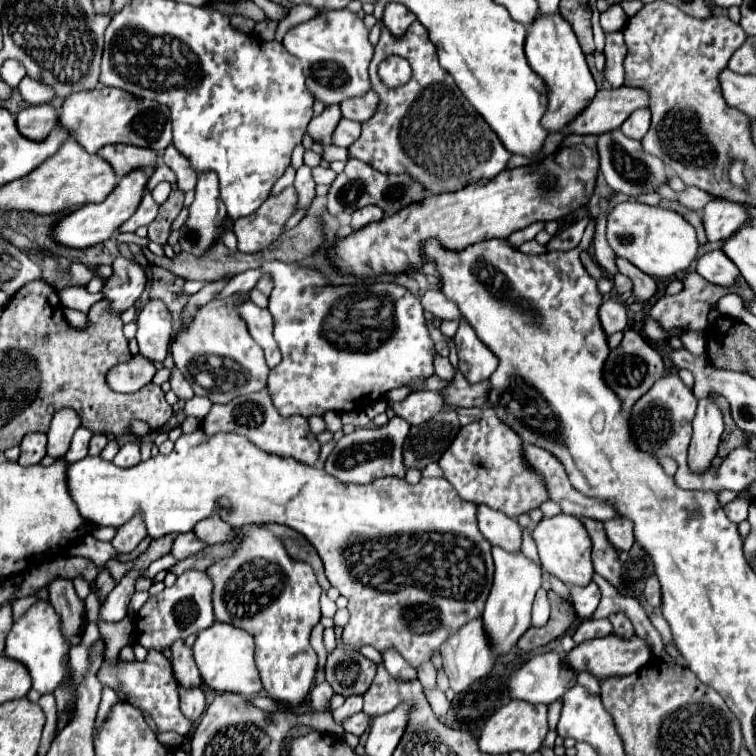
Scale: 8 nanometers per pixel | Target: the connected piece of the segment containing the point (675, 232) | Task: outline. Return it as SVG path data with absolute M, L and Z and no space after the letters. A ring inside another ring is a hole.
M635 200L615 204L613 210L607 214L607 242L619 258L629 260L633 266L637 266L641 272L653 278L671 278L677 272L685 272L687 266L695 260L697 248L699 248L695 228L681 214L677 214L675 210L667 210L667 208L647 206Z

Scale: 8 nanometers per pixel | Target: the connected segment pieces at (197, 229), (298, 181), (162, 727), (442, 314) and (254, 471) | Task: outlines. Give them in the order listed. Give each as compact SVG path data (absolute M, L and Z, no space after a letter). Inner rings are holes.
M199 174L195 200L179 236L181 248L197 256L203 254L215 242L215 232L225 216L227 210L219 198L219 178L215 174Z
M301 166L297 170L297 176L295 176L295 192L299 194L299 202L297 202L297 210L303 210L303 208L309 208L313 198L315 198L315 182L311 178L311 168L309 166Z
M149 650L145 660L131 660L125 662L121 658L117 658L115 664L111 664L109 660L103 660L103 666L99 668L99 682L103 686L113 688L115 692L123 692L125 694L125 702L135 706L141 712L147 712L157 730L159 732L177 732L181 736L189 734L193 722L179 710L179 696L177 696L177 682L173 678L173 670L171 670L171 662L159 652L159 650Z
M427 290L423 294L423 298L421 298L421 306L425 310L429 310L435 318L443 320L443 322L447 322L447 320L457 320L457 322L463 320L463 316L459 314L459 308L455 306L455 302L447 300L441 290Z
M197 428L191 434L181 434L171 454L159 454L133 468L115 468L113 462L87 456L69 464L67 482L83 518L97 526L117 528L141 510L151 538L189 532L199 520L217 510L233 528L275 522L301 532L317 548L331 586L349 600L347 608L351 618L341 632L341 642L355 650L363 646L373 646L379 652L391 648L413 668L431 662L433 652L439 652L441 644L455 634L459 626L481 618L493 586L491 546L477 528L477 506L457 498L445 478L421 478L417 484L409 484L405 478L377 478L369 484L345 484L331 478L323 468L303 466L303 462L295 462L295 458L267 454L239 434L223 432L209 436L203 434L203 428ZM221 498L229 500L229 510L219 504ZM423 534L427 534L427 546L405 546Z

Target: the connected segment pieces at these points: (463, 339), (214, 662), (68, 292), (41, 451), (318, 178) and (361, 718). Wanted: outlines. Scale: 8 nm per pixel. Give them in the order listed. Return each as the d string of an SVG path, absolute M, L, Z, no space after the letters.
M465 320L459 324L453 340L459 356L459 372L463 372L469 382L485 382L497 368L495 354L477 338Z
M213 622L207 630L199 632L195 644L193 644L195 662L199 666L201 678L205 684L217 692L233 692L241 694L245 698L257 696L263 688L255 660L253 660L253 638L245 630L239 630L237 626L225 624L225 622Z
M65 288L65 290L59 290L59 298L61 298L61 304L67 308L89 312L89 308L101 300L101 294L91 294L85 288Z
M33 432L33 434L27 434L21 442L21 456L19 456L19 464L21 466L31 466L31 464L39 464L47 452L47 436L41 434L41 432Z
M317 166L317 168L313 168L313 178L315 178L315 182L317 184L331 184L333 180L335 180L335 172L331 170L331 168L323 168L323 166Z
M359 712L359 714L351 716L351 718L343 724L343 728L345 728L345 732L351 732L351 734L355 734L355 736L363 736L363 734L367 732L369 724L371 724L369 716L363 714L363 712Z

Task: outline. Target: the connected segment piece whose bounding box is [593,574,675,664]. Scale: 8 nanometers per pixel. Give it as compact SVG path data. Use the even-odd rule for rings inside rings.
M593 574L593 582L599 586L601 590L601 602L595 610L595 618L607 618L609 614L615 614L615 612L621 612L625 614L633 626L635 626L635 632L653 648L653 654L663 658L665 662L673 664L675 660L671 660L663 648L663 642L661 642L661 636L659 632L653 628L653 624L649 622L645 610L641 608L641 604L635 600L635 598L629 598L629 596L623 596L619 594L619 590L615 590L615 586L611 586L603 576L599 574Z

